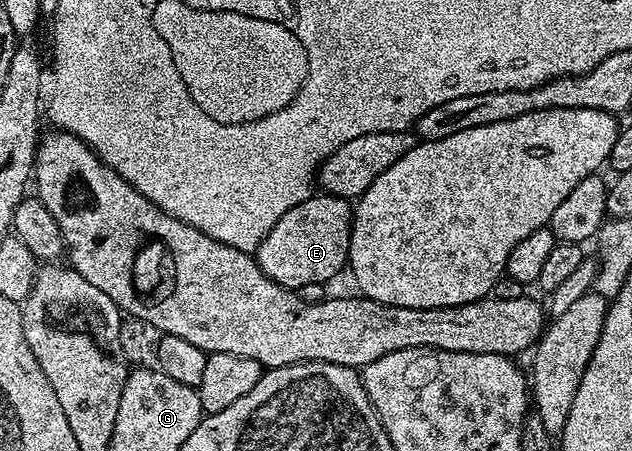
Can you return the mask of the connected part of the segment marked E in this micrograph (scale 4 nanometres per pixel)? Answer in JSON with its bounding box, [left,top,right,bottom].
[254,192,353,292]

